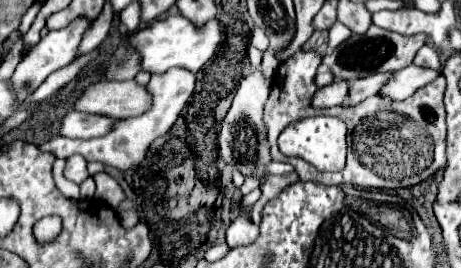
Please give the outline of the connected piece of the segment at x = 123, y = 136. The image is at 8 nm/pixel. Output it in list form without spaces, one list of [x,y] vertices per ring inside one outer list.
[[[171,68],[169,72],[153,74],[147,86],[149,86],[149,92],[153,96],[153,108],[149,112],[145,112],[137,118],[117,120],[115,128],[109,134],[105,134],[103,138],[71,140],[71,138],[65,138],[65,136],[57,136],[57,138],[51,138],[51,140],[41,144],[39,149],[43,152],[52,152],[57,158],[69,158],[71,154],[81,154],[85,160],[99,160],[99,162],[115,166],[119,170],[141,164],[147,148],[151,146],[151,142],[169,132],[169,128],[177,120],[179,112],[183,110],[183,106],[191,98],[191,94],[195,90],[195,74],[185,70],[185,68]]]

